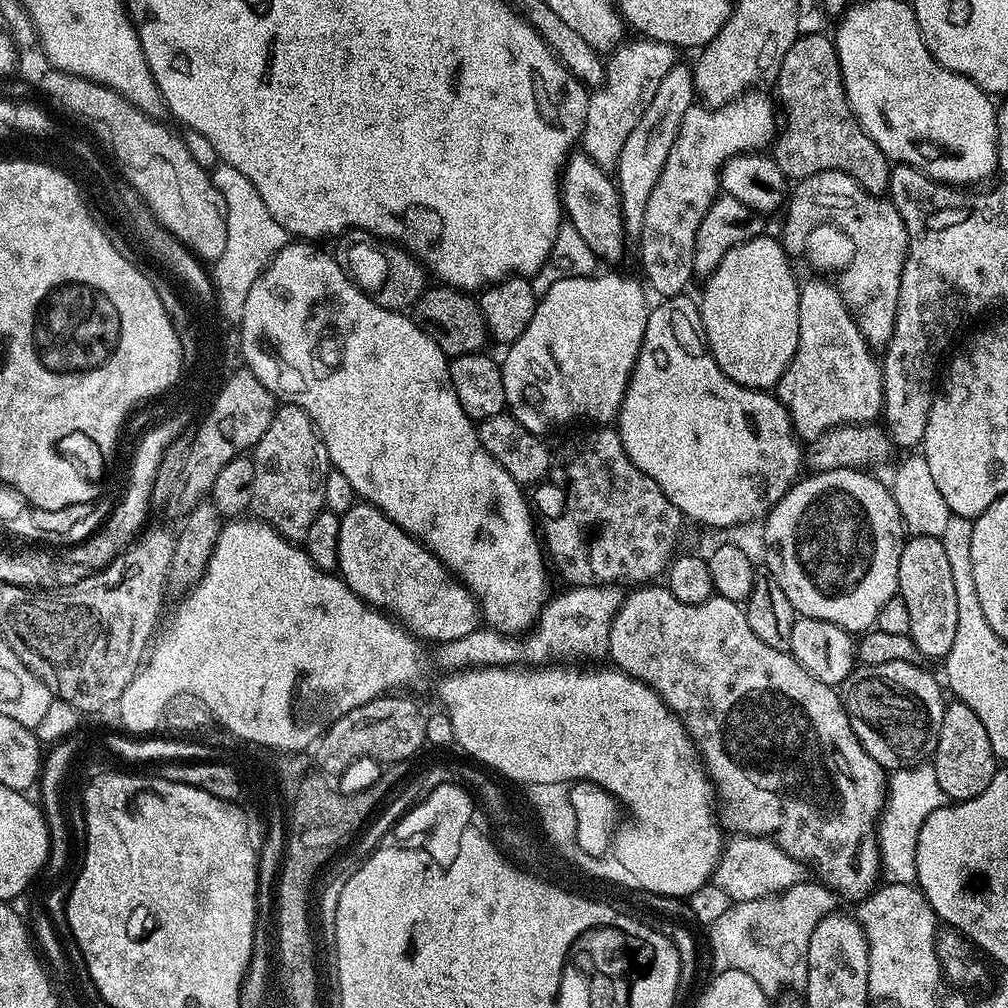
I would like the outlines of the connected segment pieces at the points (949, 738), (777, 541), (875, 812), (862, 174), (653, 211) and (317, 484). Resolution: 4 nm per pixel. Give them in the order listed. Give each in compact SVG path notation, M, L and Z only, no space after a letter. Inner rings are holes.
M952 702L945 707L930 765L934 770L934 778L938 778L938 786L949 801L969 800L990 786L990 778L994 778L998 770L996 755L994 750L990 750L991 741L970 706Z
M839 468L805 475L797 479L763 521L771 579L790 598L792 607L800 616L834 622L853 634L869 631L875 625L878 610L897 595L898 558L902 558L906 539L891 487L864 472L867 471Z
M667 586L640 588L637 592L629 591L625 595L619 610L612 617L608 656L619 671L642 681L656 691L663 698L665 706L678 717L706 769L706 775L718 797L719 823L727 831L729 828L732 834L762 836L773 840L787 856L807 866L811 871L813 868L820 875L816 875L819 883L832 889L837 897L845 896L848 900L860 902L873 892L878 884L876 879L881 879L882 876L876 830L880 814L884 811L886 772L878 762L874 762L874 758L870 758L870 754L866 754L866 750L862 750L862 742L858 742L852 729L852 721L848 719L848 712L844 709L844 703L840 701L839 691L833 685L814 678L814 674L810 674L785 649L766 646L766 642L762 642L762 638L758 638L758 634L750 630L750 622L746 618L744 608L737 601L714 594L701 604L687 604L678 602L678 598L670 594Z
M820 32L797 36L794 46L786 50L786 58L782 58L779 84L783 124L778 159L789 181L799 182L819 172L845 172L868 192L887 193L893 165L856 121L844 89L833 37Z
M767 91L746 92L739 100L732 100L728 104L723 104L721 108L694 106L686 110L686 118L682 118L678 138L674 138L674 146L670 146L670 158L666 158L666 166L662 166L662 174L650 194L650 202L646 202L646 222L642 226L642 234L638 241L640 264L644 267L643 279L651 291L653 288L657 292L657 297L679 296L687 289L684 287L694 280L692 259L698 226L702 226L706 212L710 210L710 206L721 191L720 174L724 165L741 154L759 153L767 149L764 147L772 139L772 143L777 139L778 108L774 100L772 105L771 98L764 92Z
M281 403L250 455L254 466L251 511L288 541L303 542L314 518L325 511L324 483L330 471L328 451L306 410Z

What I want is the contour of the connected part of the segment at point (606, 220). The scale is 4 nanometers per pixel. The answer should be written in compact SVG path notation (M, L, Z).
M576 150L569 155L562 173L562 212L566 217L567 223L574 226L574 230L578 230L578 234L582 234L582 238L586 238L586 246L590 246L590 250L601 261L604 260L620 260L624 256L624 244L626 245L626 237L624 235L624 223L620 217L620 190L616 187L616 181L605 169L599 168L596 163L589 158L582 150Z

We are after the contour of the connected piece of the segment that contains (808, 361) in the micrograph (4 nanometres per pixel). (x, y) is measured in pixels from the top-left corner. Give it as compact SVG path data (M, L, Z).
M831 279L808 280L800 284L798 302L798 346L791 362L786 366L782 378L776 384L774 395L782 402L792 420L797 437L811 442L823 432L838 428L842 424L867 425L881 415L884 406L884 370L873 349L868 347L866 338L858 330L856 319L842 298L839 287Z

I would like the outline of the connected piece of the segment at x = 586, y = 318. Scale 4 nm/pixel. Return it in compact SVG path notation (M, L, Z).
M602 272L554 282L554 286L537 299L530 326L522 330L513 344L507 345L505 352L508 353L502 359L507 411L526 430L545 434L551 428L560 428L583 416L592 420L588 422L612 422L619 413L628 380L632 377L632 367L636 364L642 338L646 334L650 303L644 297L646 288L639 279L619 276L616 272Z

